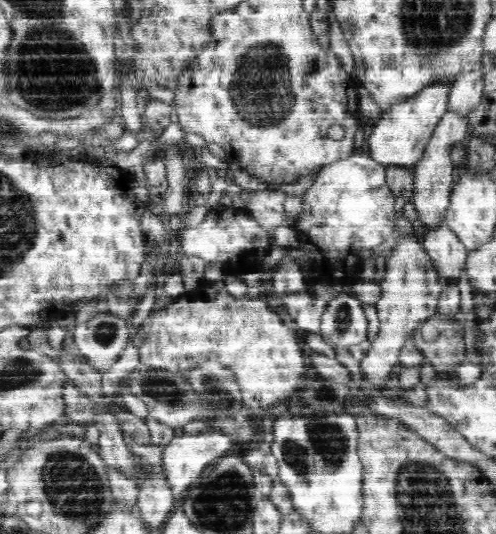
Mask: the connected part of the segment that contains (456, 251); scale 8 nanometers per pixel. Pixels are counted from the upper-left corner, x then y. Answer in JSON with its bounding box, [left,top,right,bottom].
[422,225,469,279]

